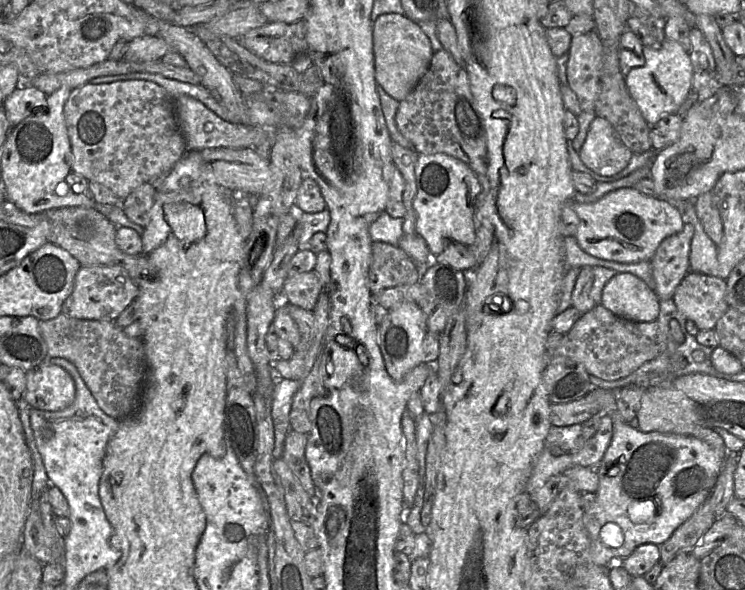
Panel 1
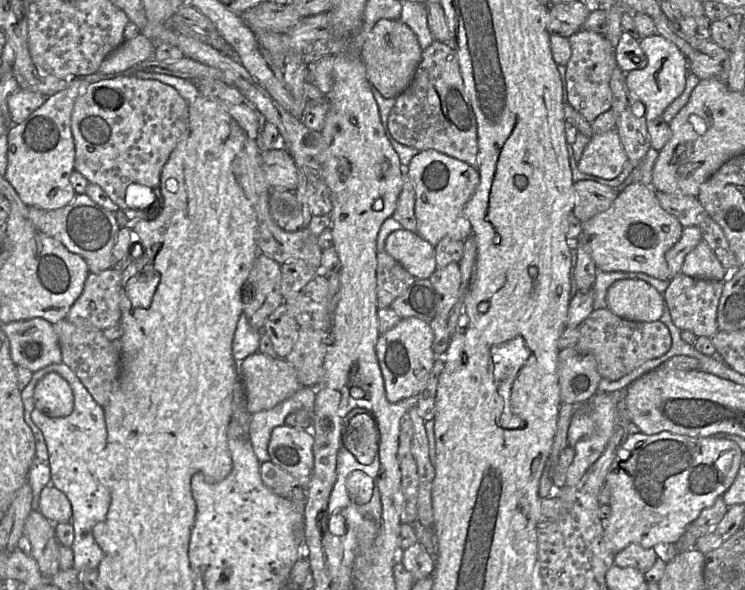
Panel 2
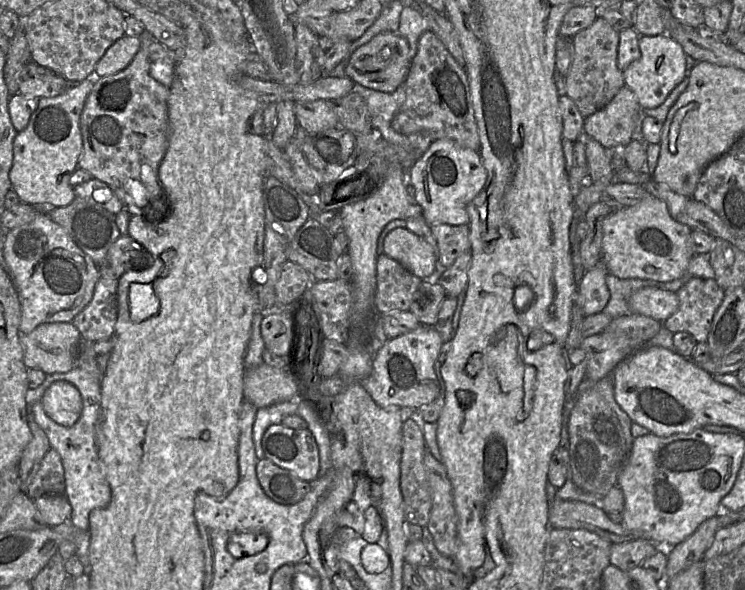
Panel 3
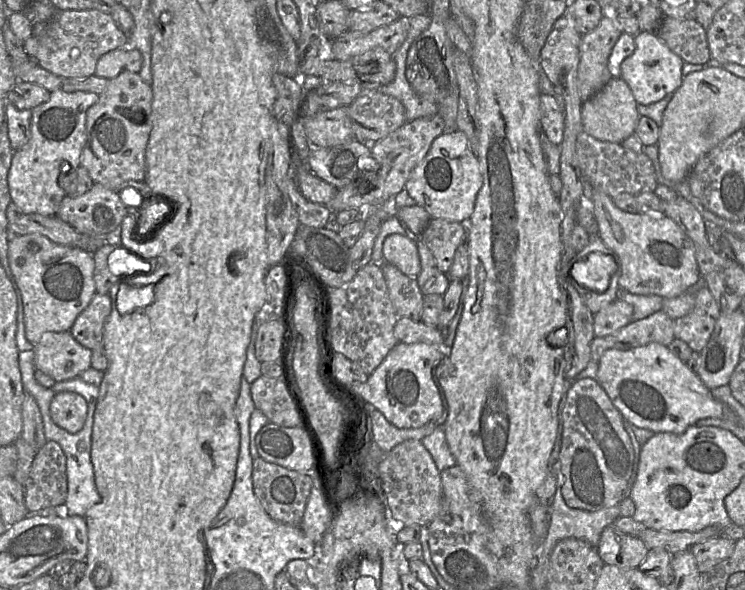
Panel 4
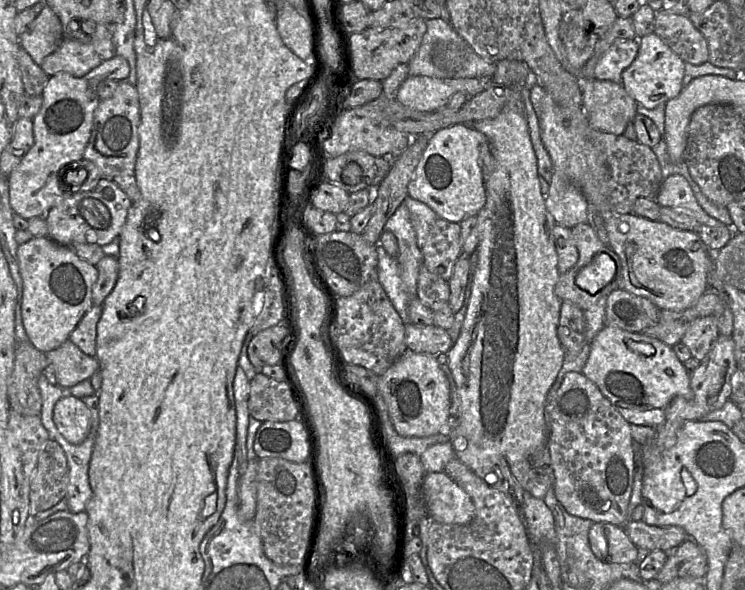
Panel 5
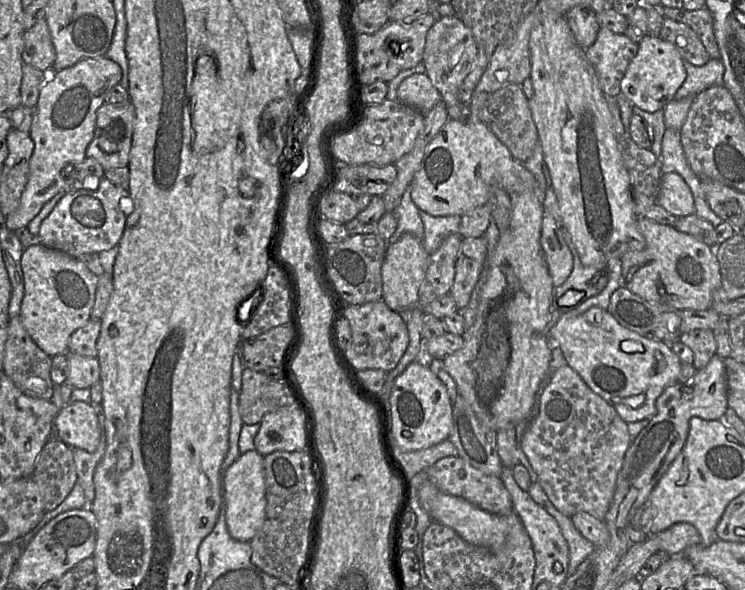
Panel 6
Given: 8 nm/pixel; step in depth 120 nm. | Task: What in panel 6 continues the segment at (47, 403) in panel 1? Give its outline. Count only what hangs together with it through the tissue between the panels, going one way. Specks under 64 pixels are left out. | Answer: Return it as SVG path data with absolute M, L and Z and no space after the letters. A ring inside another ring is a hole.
M70 402L54 419L57 438L70 448L94 452L100 442L100 428L90 403Z

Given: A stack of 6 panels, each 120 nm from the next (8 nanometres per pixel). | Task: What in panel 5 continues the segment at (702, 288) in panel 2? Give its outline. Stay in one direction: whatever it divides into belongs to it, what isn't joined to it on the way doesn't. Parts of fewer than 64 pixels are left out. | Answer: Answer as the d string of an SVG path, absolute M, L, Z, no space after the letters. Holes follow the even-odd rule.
M713 315L699 317L686 330L680 343L689 349L692 358L701 362L718 335L718 328Z

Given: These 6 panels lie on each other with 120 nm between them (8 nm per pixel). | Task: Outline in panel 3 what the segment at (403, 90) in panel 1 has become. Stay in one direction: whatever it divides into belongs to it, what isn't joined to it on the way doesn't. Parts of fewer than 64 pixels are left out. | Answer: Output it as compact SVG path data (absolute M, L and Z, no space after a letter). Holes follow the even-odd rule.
M381 32L349 56L345 76L364 87L392 93L405 82L411 62L407 39L397 32Z

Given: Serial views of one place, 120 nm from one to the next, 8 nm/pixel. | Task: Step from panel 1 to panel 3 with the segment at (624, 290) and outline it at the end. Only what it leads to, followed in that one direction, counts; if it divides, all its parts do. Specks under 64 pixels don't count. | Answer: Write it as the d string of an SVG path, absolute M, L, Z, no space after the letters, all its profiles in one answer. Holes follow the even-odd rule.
M653 287L636 290L628 302L632 314L647 316L661 323L673 315L679 305L676 293Z

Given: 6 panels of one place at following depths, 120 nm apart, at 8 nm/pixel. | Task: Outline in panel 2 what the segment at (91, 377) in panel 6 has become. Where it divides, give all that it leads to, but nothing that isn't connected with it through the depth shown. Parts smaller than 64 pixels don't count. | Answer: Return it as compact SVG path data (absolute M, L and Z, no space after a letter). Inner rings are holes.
M43 318L1 324L10 344L10 355L14 364L36 372L51 364L62 363L62 354L53 325Z

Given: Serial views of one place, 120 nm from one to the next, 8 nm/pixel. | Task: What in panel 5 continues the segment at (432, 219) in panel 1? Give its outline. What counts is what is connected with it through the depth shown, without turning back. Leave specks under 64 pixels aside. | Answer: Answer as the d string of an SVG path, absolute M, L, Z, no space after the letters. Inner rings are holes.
M463 124L443 128L429 136L429 142L408 184L408 196L428 205L444 220L460 223L476 216L486 201L485 184L480 166L481 146L488 143L486 136Z

